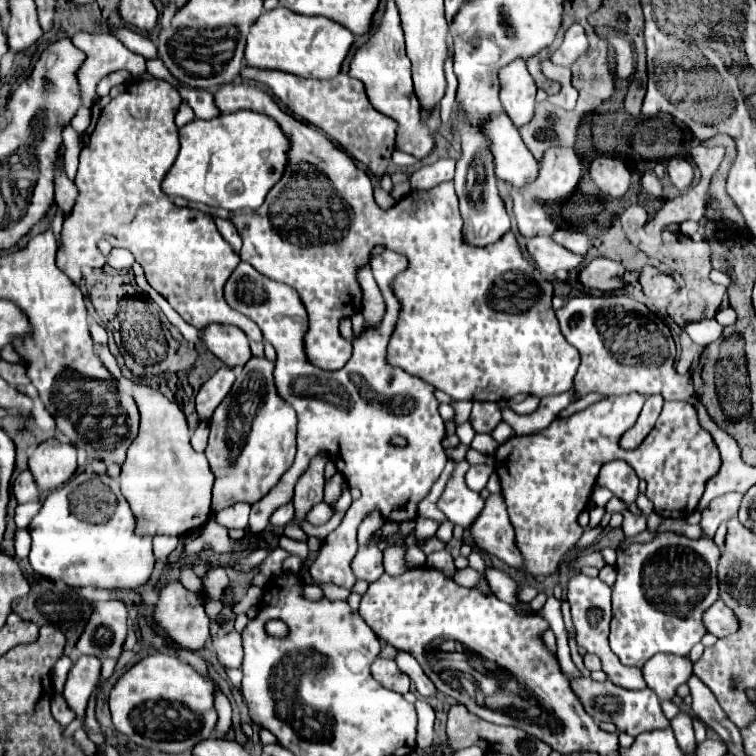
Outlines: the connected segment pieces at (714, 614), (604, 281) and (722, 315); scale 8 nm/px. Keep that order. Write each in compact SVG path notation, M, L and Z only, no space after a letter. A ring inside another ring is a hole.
M717 600L705 612L705 628L707 628L707 632L715 634L717 638L725 638L725 636L737 632L739 620L737 620L735 612L729 606L725 606L723 600Z
M595 258L591 260L591 264L587 264L581 270L579 280L589 290L611 292L611 290L619 290L625 286L623 276L625 276L623 264L615 260L607 260L607 258Z
M731 308L720 309L715 315L715 319L723 326L729 326L736 322L737 315Z

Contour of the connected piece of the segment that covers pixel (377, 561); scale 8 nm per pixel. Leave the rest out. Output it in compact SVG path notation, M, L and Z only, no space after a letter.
M377 546L359 548L357 556L353 558L353 572L357 578L363 578L367 582L375 582L383 572L383 552Z

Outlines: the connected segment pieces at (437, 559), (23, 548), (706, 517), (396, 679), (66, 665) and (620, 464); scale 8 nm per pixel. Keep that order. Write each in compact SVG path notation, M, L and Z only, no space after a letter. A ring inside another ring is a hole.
M447 550L441 552L433 552L427 556L427 566L433 566L437 570L441 570L443 574L449 574L449 578L453 578L453 574L457 572L455 564L453 564L453 556Z
M19 528L15 532L15 558L19 558L19 560L27 558L29 548L31 548L31 536L29 536L29 532L25 532L25 528Z
M731 492L731 494L725 494L725 496L719 496L715 498L703 512L703 520L701 520L701 528L703 532L713 538L713 534L717 532L719 524L733 518L737 512L739 512L739 506L741 506L741 500L743 500L743 494L737 494L737 492Z
M377 658L373 664L371 664L371 672L373 672L373 678L377 682L381 682L385 688L389 690L395 690L399 694L407 694L409 692L409 676L403 674L399 668L397 668L397 662L395 660L387 660L387 658Z
M61 656L61 658L57 660L57 664L53 666L51 678L53 678L53 684L55 684L55 690L57 690L57 692L63 690L63 684L65 684L65 680L67 680L67 672L69 672L71 664L73 664L73 660L71 660L69 656Z
M613 460L613 462L607 462L607 464L601 466L599 476L597 476L597 484L609 488L623 502L633 504L635 498L637 498L639 478L627 462Z

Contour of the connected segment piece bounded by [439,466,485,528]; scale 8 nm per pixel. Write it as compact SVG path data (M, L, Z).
M463 466L455 468L441 500L439 500L439 508L445 512L447 520L451 520L453 524L459 524L463 528L469 528L477 516L481 514L485 506L485 500L469 490L463 482Z

